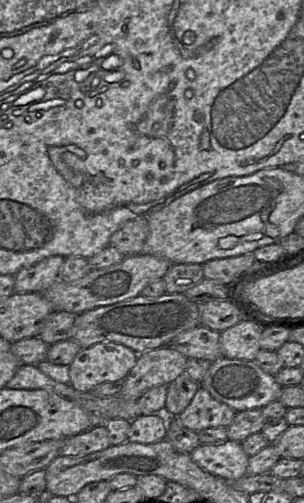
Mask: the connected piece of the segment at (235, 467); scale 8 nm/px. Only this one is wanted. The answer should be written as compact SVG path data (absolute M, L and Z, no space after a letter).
M241 442L200 444L190 456L203 470L226 481L236 481L247 474L249 456Z

